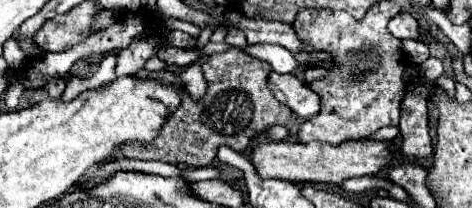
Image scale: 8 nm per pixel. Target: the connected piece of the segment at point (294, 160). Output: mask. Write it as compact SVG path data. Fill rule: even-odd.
M357 139L341 143L339 147L327 143L291 143L291 141L267 141L253 149L251 161L259 177L283 179L291 183L335 183L339 185L351 177L377 175L385 165L393 161L391 141Z

